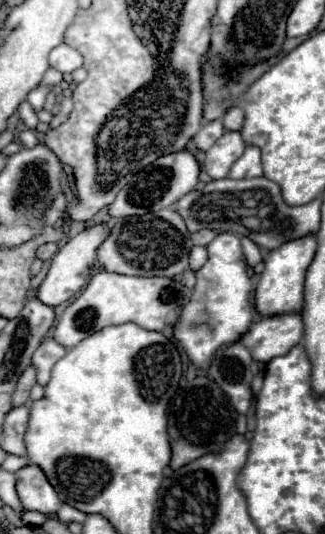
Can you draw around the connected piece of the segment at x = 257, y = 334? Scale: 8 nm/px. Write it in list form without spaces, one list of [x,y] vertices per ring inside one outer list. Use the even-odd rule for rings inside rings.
[[[299,313],[263,317],[251,325],[241,343],[249,349],[255,361],[267,363],[273,357],[285,355],[303,337],[303,319]]]

